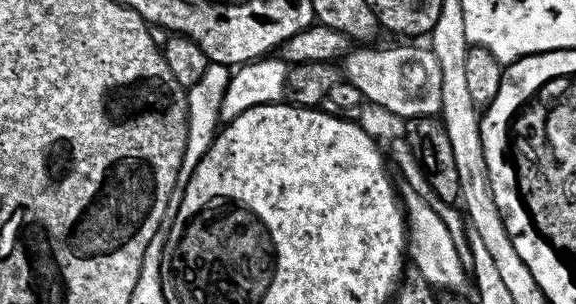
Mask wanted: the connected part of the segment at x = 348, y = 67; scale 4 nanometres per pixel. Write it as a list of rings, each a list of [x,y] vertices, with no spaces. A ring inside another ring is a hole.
[[[401,43],[405,44],[397,44],[394,48],[354,47],[343,60],[344,79],[354,84],[366,101],[371,100],[393,116],[405,116],[406,121],[413,120],[417,116],[437,116],[441,105],[441,77],[438,64],[428,47],[412,48],[409,45],[412,43]]]

